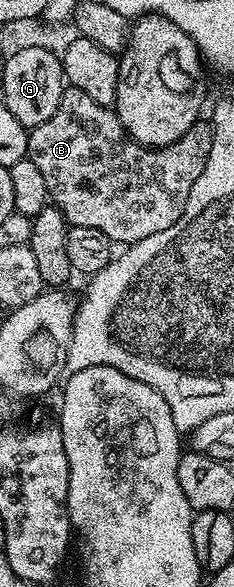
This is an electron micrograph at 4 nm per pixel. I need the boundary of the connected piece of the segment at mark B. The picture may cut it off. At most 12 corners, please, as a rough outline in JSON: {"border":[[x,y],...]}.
{"border":[[66,86],[29,131],[52,206],[128,245],[179,221],[213,127],[140,147]]}

